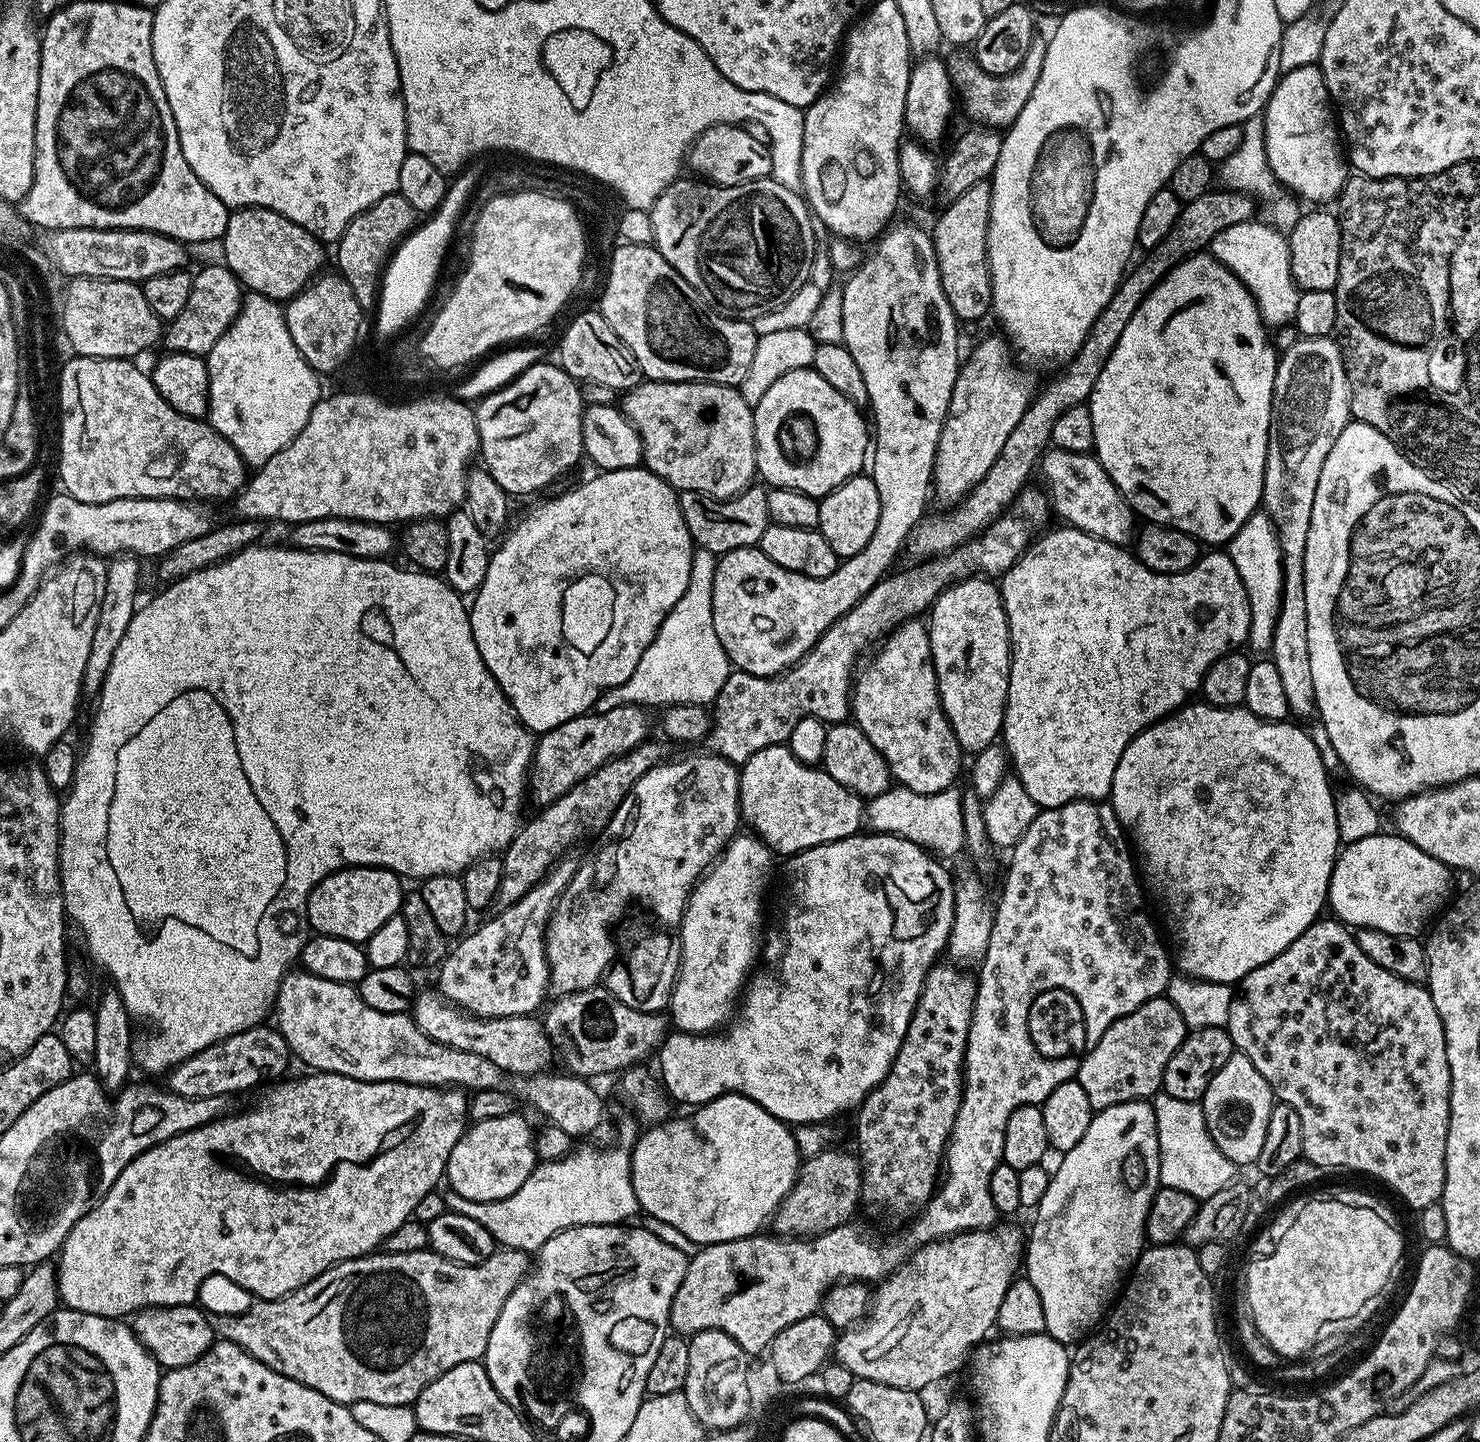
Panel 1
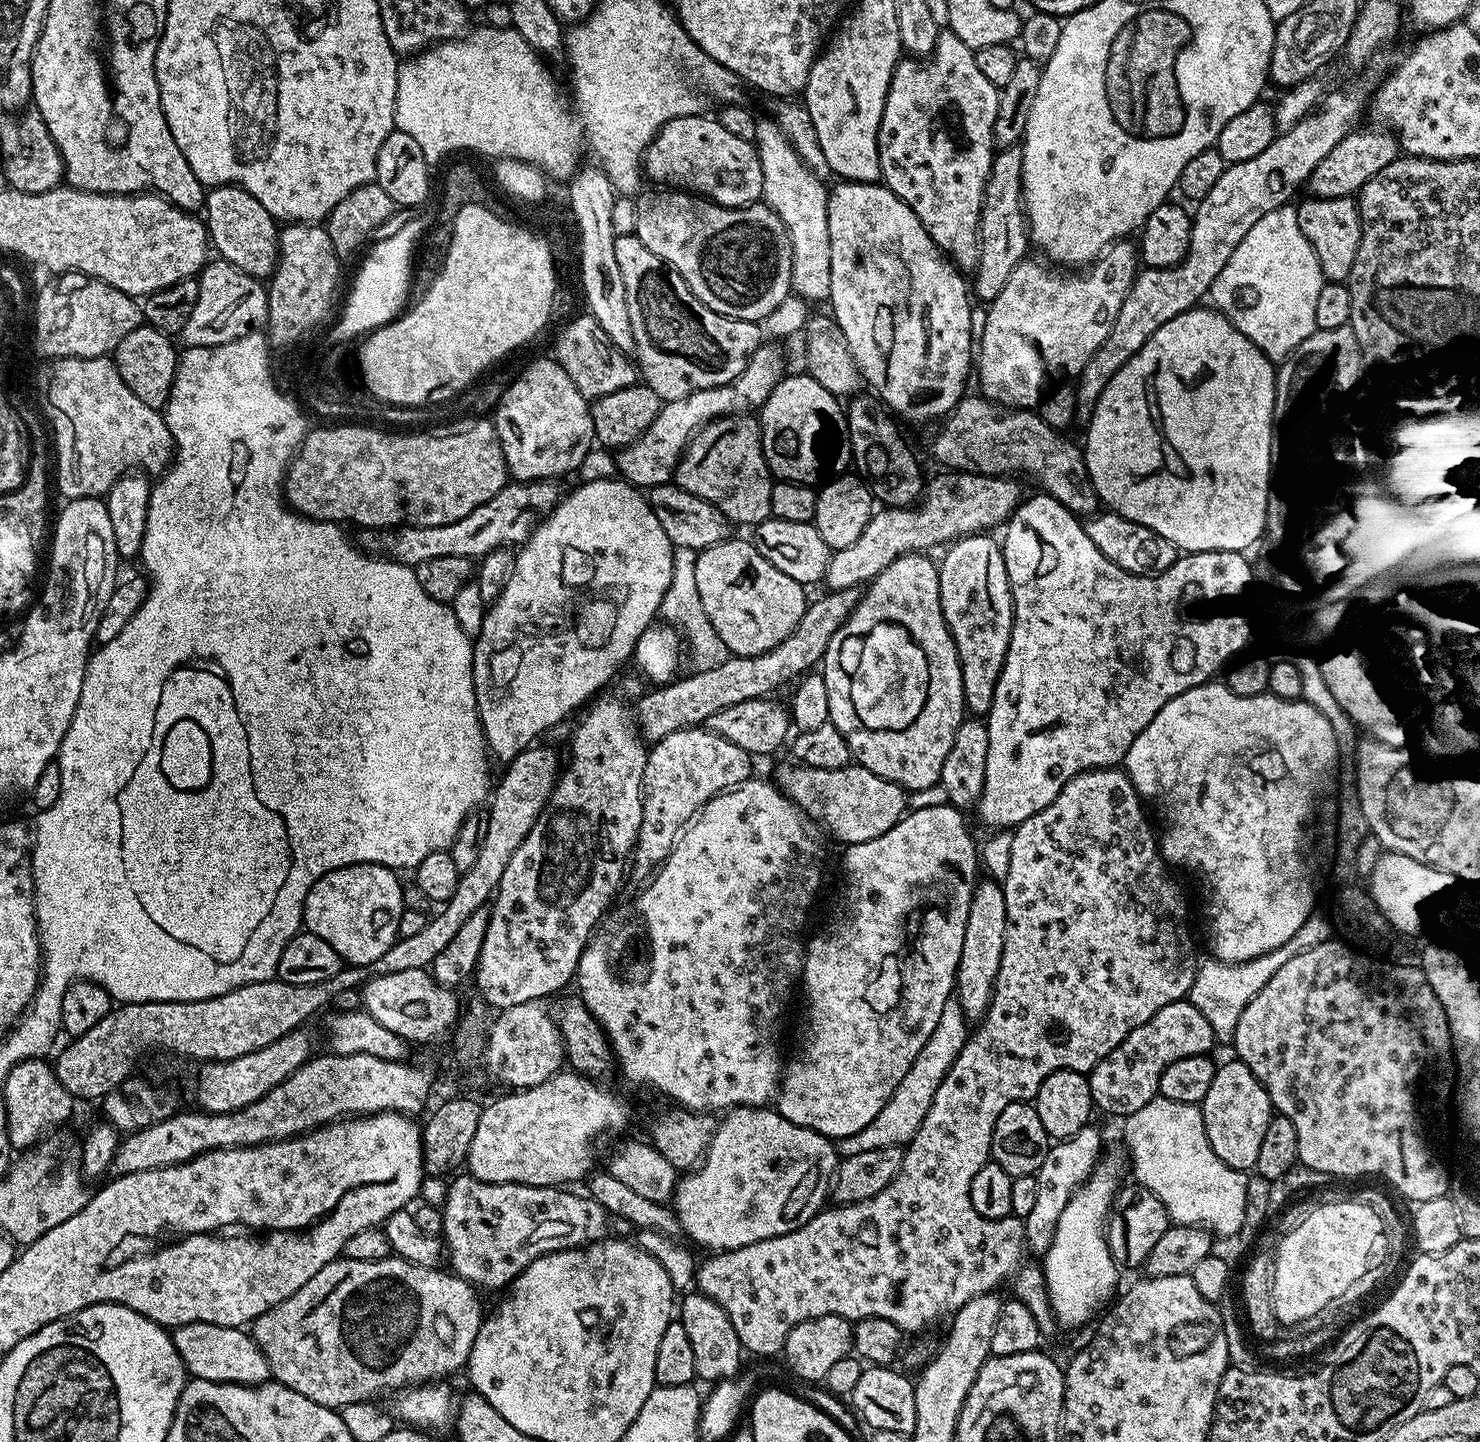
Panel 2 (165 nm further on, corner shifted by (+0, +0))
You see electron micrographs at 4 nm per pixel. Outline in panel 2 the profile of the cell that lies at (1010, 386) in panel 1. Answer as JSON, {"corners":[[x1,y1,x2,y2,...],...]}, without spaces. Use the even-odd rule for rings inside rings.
{"corners":[[1128,238,1108,245,1091,264,1079,270,1061,270,1043,259,1032,259,1016,263,1010,278,1006,278,1006,286,1002,286,1002,294,987,305,986,326,974,360,974,376,980,379,979,395,1013,410,1035,409,1051,376,1059,372,1064,378,1079,376,1094,350,1106,342,1106,334,1110,334,1110,326,1114,326,1114,318,1118,318,1118,310,1138,271,1138,248]]}

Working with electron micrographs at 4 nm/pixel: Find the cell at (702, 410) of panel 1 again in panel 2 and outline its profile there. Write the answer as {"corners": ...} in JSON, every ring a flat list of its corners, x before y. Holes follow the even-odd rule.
{"corners":[[752,414,721,416,703,425,688,441,674,482,682,490,710,502,733,525,755,526,772,516,770,490,774,477,768,471,764,447,760,441,760,421]]}

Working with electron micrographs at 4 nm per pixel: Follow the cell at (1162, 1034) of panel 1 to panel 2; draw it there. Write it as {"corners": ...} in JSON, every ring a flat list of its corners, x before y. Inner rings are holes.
{"corners":[[1186,998,1170,1002,1170,1006,1159,1008,1150,1022,1132,1028,1123,1042,1114,1046,1114,1050,1087,1073,1093,1105,1117,1118,1134,1114,1158,1095,1162,1070,1166,1070,1170,1062,1178,1062,1178,1058,1207,1056,1213,1051,1211,1048,1214,1048,1214,1037,1210,1022,1206,1022]]}

